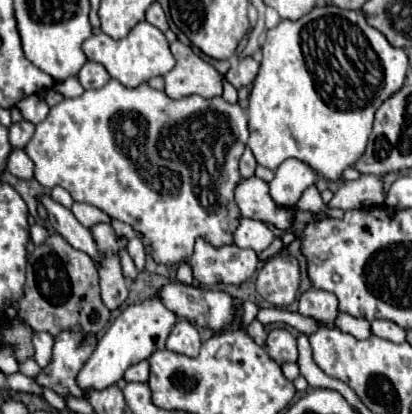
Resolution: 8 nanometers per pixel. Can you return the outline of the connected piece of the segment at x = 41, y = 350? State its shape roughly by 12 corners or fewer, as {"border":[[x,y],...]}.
{"border":[[48,332],[34,334],[36,362],[44,368],[52,362],[54,338]]}

